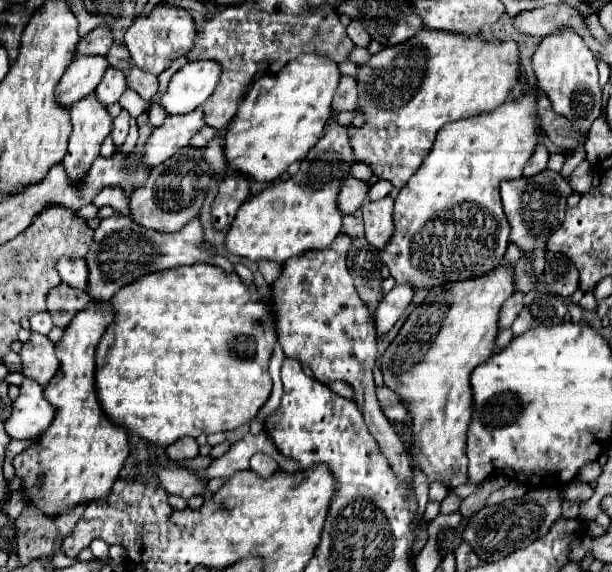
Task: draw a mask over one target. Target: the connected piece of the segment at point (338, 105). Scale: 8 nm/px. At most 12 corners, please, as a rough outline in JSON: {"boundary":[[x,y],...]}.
{"boundary":[[342,77],[332,113],[354,111],[358,89],[354,77]]}

